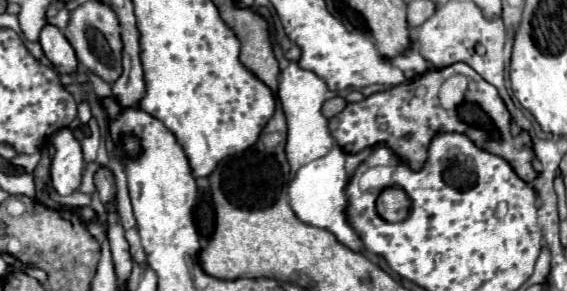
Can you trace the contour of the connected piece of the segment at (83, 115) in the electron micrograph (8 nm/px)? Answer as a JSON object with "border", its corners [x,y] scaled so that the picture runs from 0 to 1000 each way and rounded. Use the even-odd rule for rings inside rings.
{"border":[[[145,347],[138,357],[138,405],[148,436],[150,467],[159,464],[155,419],[162,405],[162,388],[157,357],[152,347]]]}

